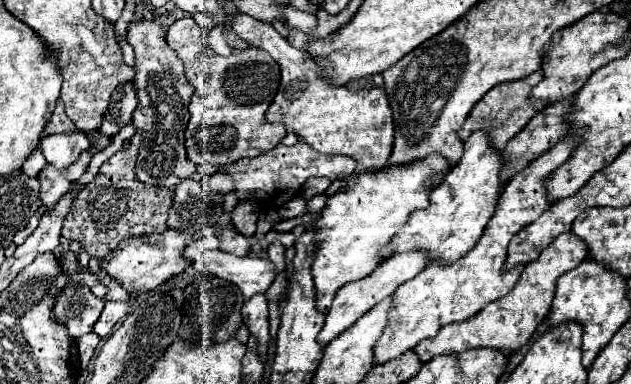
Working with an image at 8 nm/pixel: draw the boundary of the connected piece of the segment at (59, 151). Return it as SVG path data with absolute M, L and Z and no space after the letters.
M81 131L53 133L41 139L41 149L45 159L57 169L69 167L73 161L77 161L79 153L85 151L87 147L89 147L89 139Z

